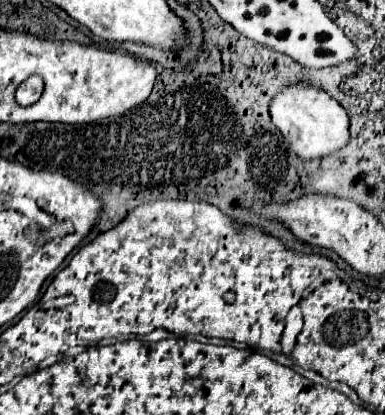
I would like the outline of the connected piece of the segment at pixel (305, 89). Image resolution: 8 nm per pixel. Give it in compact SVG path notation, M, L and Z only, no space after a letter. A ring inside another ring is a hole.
M291 82L283 86L279 94L275 94L269 104L269 114L273 124L283 132L283 136L291 142L291 148L303 158L323 158L341 150L349 142L349 116L341 108L337 100L333 100L323 88L309 82ZM291 128L297 130L297 140L291 140Z

